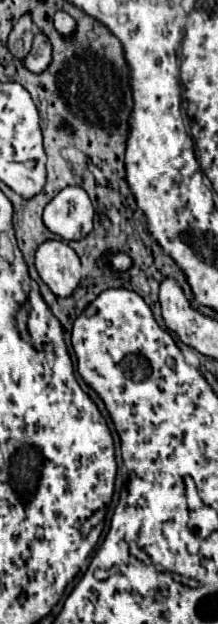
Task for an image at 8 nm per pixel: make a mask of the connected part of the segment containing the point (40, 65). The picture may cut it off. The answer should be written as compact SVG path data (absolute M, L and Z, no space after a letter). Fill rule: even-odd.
M35 33L35 41L33 41L33 49L31 53L23 59L23 65L33 71L33 73L41 73L47 69L47 65L51 63L51 43L43 33Z

